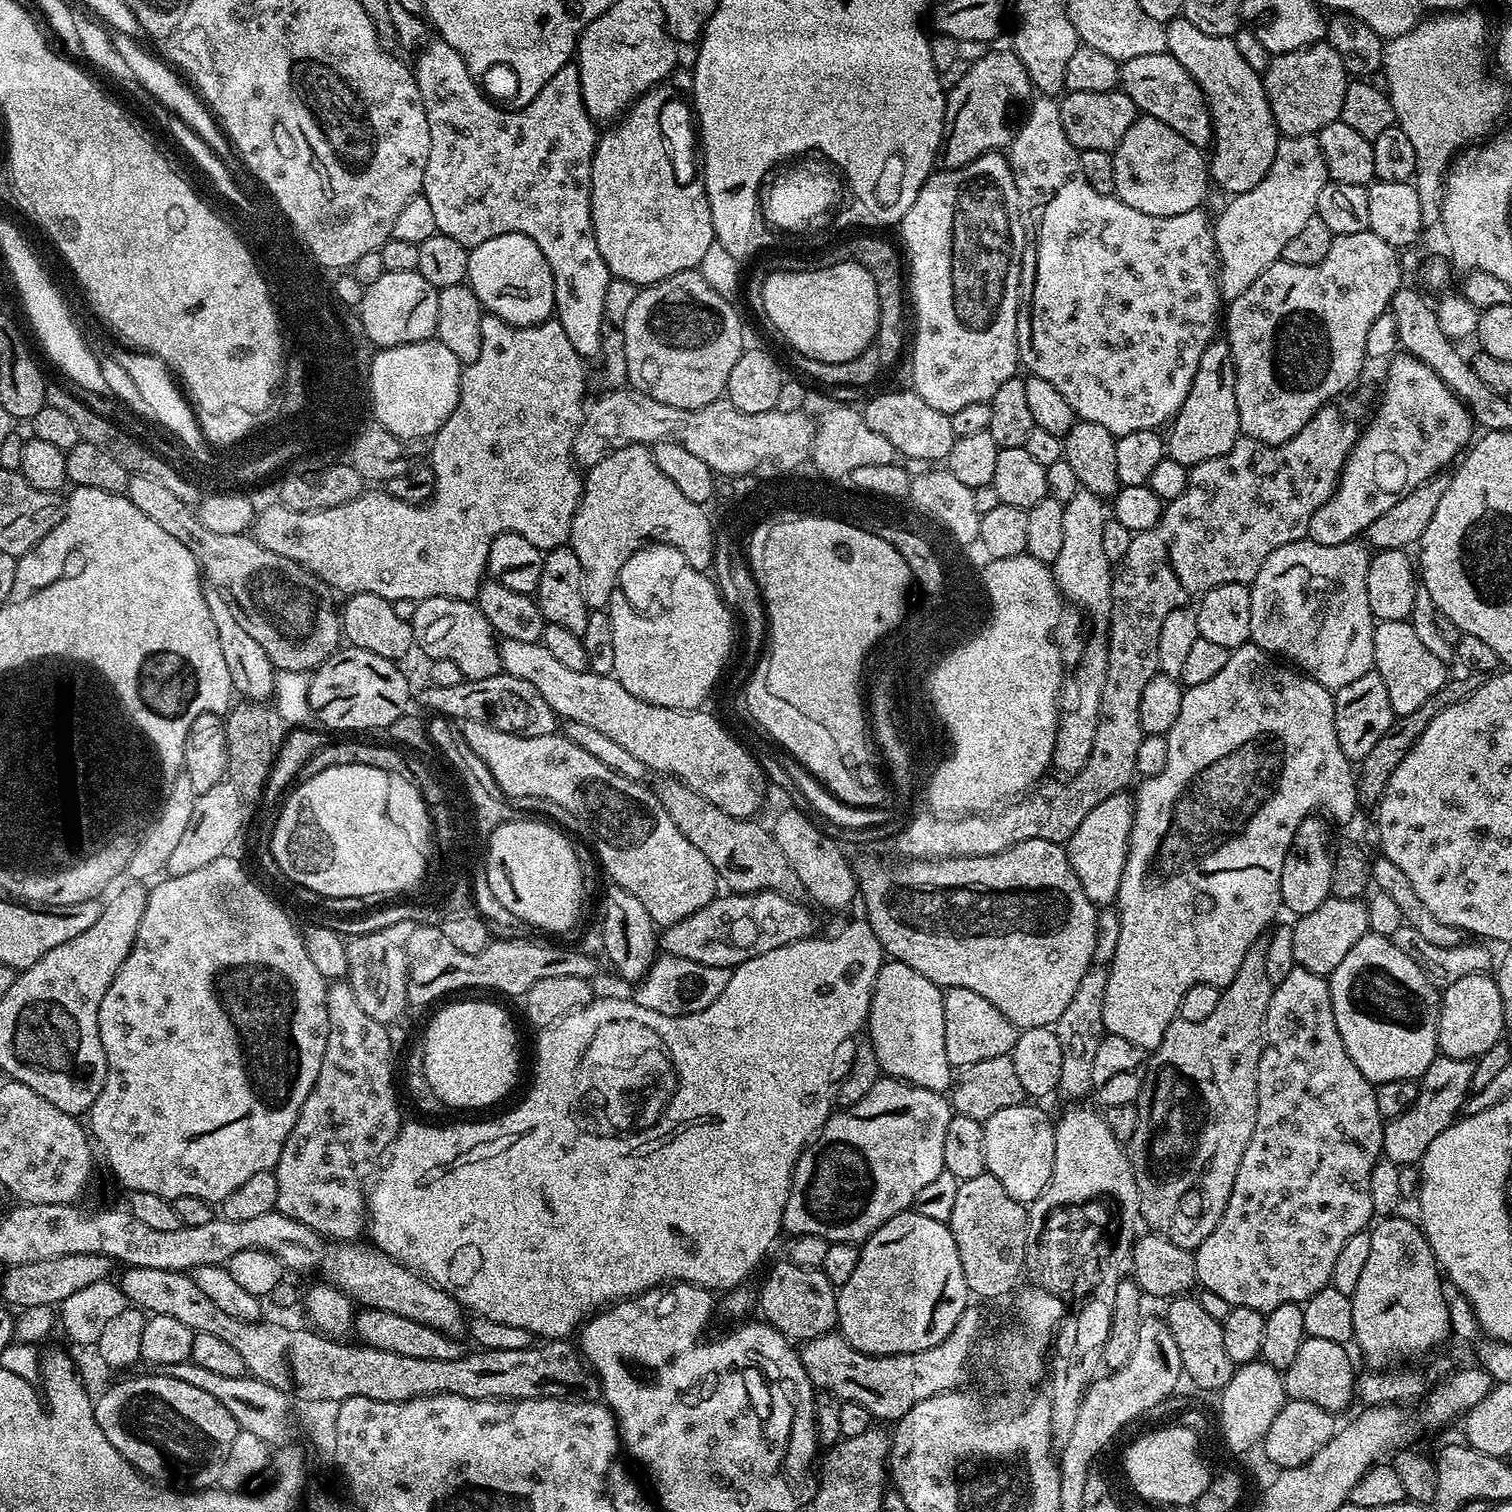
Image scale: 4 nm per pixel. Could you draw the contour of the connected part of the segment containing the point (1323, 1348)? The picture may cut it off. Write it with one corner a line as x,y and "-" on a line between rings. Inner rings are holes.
1323,1338
1304,1339
1302,1346
1298,1346
1294,1362
1290,1362
1290,1366
1282,1373
1285,1397
1314,1402
1314,1406
1322,1406
1322,1410
1340,1414
1358,1392
1358,1372
1352,1369
1352,1356
1348,1351
1345,1345
1338,1342
1329,1342

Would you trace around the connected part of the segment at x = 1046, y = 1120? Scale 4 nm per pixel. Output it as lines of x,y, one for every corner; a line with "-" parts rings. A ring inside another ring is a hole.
1025,1102
1018,1106
1006,1106
1006,1110
998,1110
998,1114
983,1121
986,1170
994,1178
998,1178
998,1182
1002,1182
1002,1187
1006,1189
1006,1194
1010,1194
1010,1198
1025,1206
1031,1205
1032,1201
1037,1200
1046,1190
1052,1177
1056,1153
1056,1129
1053,1117
1048,1117
1042,1109
1035,1108
1032,1104
1035,1103

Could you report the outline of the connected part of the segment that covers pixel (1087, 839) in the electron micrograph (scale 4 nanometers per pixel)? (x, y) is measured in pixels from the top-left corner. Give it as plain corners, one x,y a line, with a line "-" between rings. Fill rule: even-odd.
1127,791
1114,794
1110,798
1106,798
1102,802
1098,802
1086,814
1086,818
1082,818
1082,826
1078,826
1078,830
1074,830
1074,834
1066,842
1066,851
1068,860
1072,863
1072,869
1075,870
1076,876
1084,884
1084,889
1089,894
1096,894
1100,888
1100,876
1108,876
1112,872
1112,876
1119,878
1124,869
1124,860
1128,856
1128,835
1132,833
1132,809
1134,800

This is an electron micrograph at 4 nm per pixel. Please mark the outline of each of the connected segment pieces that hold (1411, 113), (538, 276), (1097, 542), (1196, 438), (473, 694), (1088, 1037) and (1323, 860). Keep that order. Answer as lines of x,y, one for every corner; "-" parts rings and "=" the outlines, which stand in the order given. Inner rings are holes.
1449,10
1421,19
1409,32
1391,37
1384,46
1383,83
1394,106
1396,124
1414,145
1414,183
1418,190
1418,202
1422,202
1422,218
1428,226
1440,224
1440,201
1450,161
1463,149
1460,147
1467,140
1472,140
1479,132
1486,131
1504,112
1505,85
1499,79
1491,80
1484,73
1483,44
1488,36
1488,28
1484,25
1483,14
1472,11
=
502,234
471,249
466,283
485,313
519,328
543,324
553,315
556,306
554,274
550,274
550,266
546,258
542,258
542,250
538,250
526,234
=
1079,489
1063,507
1059,524
1062,532
1060,554
1052,563
1053,576
1066,600
1083,611
1090,611
1098,622
1105,623
1112,611
1112,565
1104,546
1104,526
1108,512
1105,501
1093,492
=
1214,339
1206,346
1206,350
1202,350
1202,359
1198,362
1198,370
1194,374
1190,394
1186,394
1186,402
1182,402
1168,430
1169,432
1166,432
1167,459
1185,466
1218,458
1229,452
1234,442
1240,439
1242,433
1238,418
1236,371
1227,339
=
503,670
490,678
465,678
458,686
428,686
425,689
420,700
429,708
429,713
447,716
456,722
477,720
503,732
517,732
519,736
557,735
558,717
546,698
542,698
530,682
522,682
522,678
514,678
=
1093,966
1078,982
1078,990
1074,990
1074,998
1070,998
1070,1006
1062,1010
1062,1018
1054,1026
1058,1042
1062,1046
1062,1074
1060,1075
1059,1095
1064,1095
1068,1102
1080,1102
1084,1095
1092,1092
1094,1082
1094,1058
1098,1054
1098,1046
1106,1033
1102,1022
1102,1006
1106,998
1106,982
1108,973
1103,967
=
1313,814
1307,816
1298,826
1298,830
1292,839
1292,845
1288,847
1288,853
1282,866
1282,882
1280,883
1280,902
1285,909
1293,912
1293,917
1299,918
1310,914
1317,906
1322,906
1332,895
1332,858
1334,855
1334,843
1328,833
1330,827
1327,819

